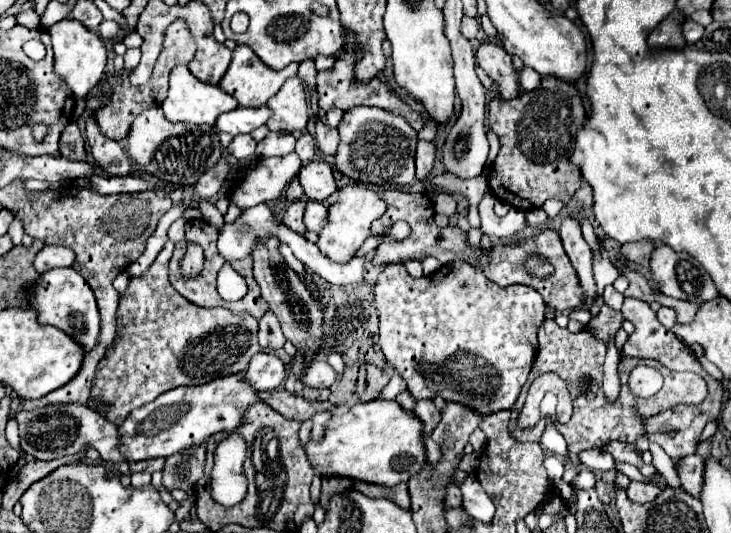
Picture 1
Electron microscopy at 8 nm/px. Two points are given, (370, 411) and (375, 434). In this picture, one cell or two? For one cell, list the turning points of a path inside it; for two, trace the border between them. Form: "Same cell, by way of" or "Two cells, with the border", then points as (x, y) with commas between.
Same cell, by way of (378, 422)

